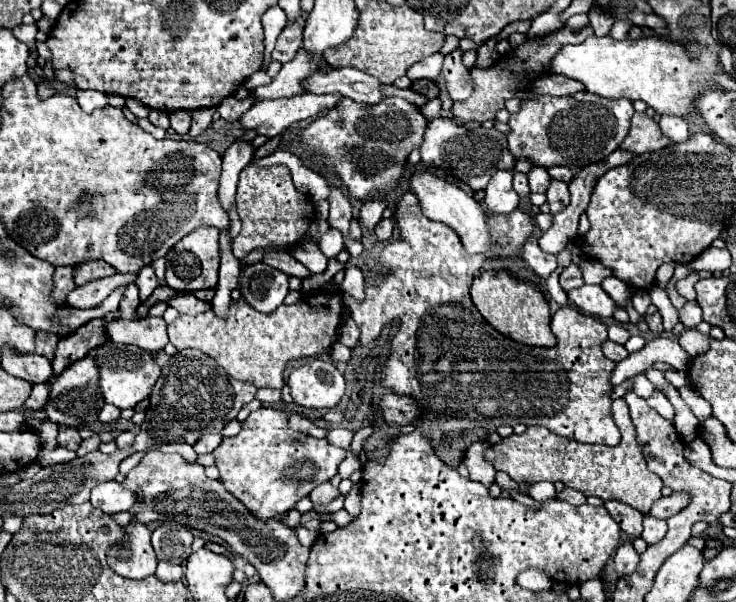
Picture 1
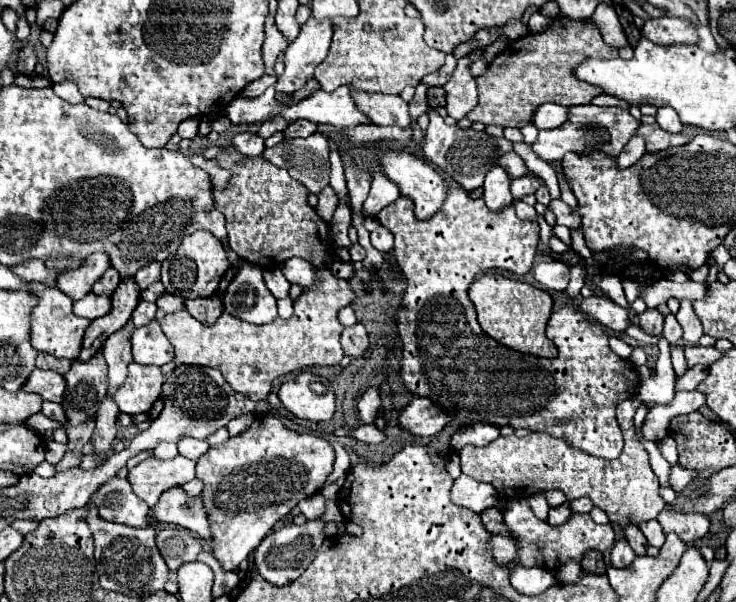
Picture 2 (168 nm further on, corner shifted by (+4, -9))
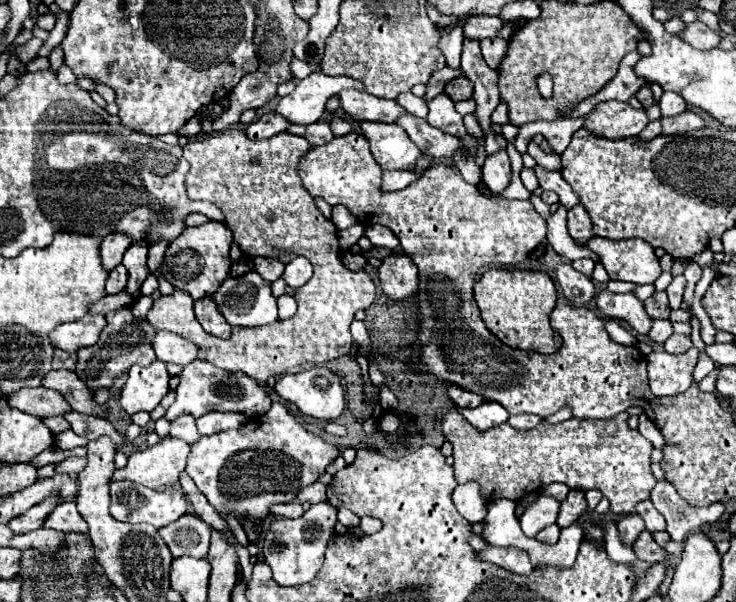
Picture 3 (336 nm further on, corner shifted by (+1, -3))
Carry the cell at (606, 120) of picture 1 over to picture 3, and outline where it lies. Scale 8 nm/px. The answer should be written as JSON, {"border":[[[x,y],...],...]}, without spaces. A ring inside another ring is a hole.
{"border":[[[603,102],[599,104],[591,114],[587,114],[585,126],[587,130],[605,136],[605,138],[627,138],[637,136],[645,126],[649,124],[649,118],[643,108],[635,110],[627,102]]]}

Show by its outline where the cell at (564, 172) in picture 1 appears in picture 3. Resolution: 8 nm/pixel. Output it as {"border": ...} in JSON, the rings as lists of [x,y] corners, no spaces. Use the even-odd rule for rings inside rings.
{"border":[[[471,38],[463,40],[461,70],[475,84],[475,92],[473,92],[473,100],[477,102],[475,116],[477,116],[479,126],[481,126],[483,136],[485,136],[487,154],[493,154],[495,150],[499,152],[501,148],[505,148],[505,138],[499,136],[499,134],[495,134],[493,128],[491,128],[491,124],[493,124],[491,122],[491,112],[501,102],[499,88],[497,88],[499,74],[485,64],[477,40],[471,40]]]}

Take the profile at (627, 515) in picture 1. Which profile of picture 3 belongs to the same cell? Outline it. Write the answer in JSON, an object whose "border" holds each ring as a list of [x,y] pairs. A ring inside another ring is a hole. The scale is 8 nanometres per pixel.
{"border":[[[647,530],[635,540],[633,552],[637,554],[637,558],[641,558],[641,560],[645,560],[645,562],[649,562],[649,564],[657,564],[657,562],[663,560],[665,554],[667,554],[665,548],[661,548],[661,546],[651,538],[651,534],[649,534]]]}

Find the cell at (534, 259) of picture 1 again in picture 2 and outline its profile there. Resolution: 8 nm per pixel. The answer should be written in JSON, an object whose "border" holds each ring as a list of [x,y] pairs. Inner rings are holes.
{"border":[[[552,260],[552,262],[542,262],[534,266],[534,278],[546,288],[546,290],[564,290],[570,278],[570,270],[564,262]]]}

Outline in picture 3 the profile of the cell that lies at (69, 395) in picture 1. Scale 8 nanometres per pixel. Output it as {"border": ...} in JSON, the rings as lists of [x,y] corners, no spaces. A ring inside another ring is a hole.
{"border":[[[129,308],[115,310],[107,314],[107,328],[101,332],[101,338],[95,346],[87,346],[77,352],[77,376],[95,392],[101,386],[111,386],[117,376],[127,372],[135,362],[139,366],[149,366],[157,356],[153,350],[155,328],[145,318],[135,318]]]}

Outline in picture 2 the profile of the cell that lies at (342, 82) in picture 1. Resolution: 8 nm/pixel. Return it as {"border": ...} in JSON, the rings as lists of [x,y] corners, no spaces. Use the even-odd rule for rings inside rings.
{"border":[[[346,84],[356,108],[368,116],[370,122],[380,124],[380,126],[388,126],[388,124],[396,124],[396,126],[412,126],[414,128],[414,142],[422,142],[422,132],[418,128],[418,124],[414,124],[410,120],[408,114],[408,104],[398,96],[398,94],[370,94],[364,90],[358,90],[352,84]]]}

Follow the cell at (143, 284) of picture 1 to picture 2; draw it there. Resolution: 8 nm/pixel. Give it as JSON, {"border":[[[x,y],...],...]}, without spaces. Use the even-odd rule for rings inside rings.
{"border":[[[152,262],[152,264],[144,266],[144,268],[140,268],[136,272],[136,278],[134,278],[134,282],[138,284],[140,290],[146,290],[150,284],[154,284],[158,280],[160,280],[160,264],[158,262]]]}

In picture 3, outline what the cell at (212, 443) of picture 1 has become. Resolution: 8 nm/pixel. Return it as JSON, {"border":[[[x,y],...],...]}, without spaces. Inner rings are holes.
{"border":[[[181,414],[179,418],[175,418],[171,422],[171,436],[181,438],[181,440],[185,440],[189,444],[193,444],[195,440],[201,438],[201,434],[195,428],[195,418],[191,414]]]}

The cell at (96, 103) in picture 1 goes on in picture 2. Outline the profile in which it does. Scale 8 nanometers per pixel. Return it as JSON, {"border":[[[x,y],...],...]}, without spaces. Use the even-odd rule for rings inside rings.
{"border":[[[70,82],[52,84],[52,90],[54,90],[60,98],[64,98],[66,102],[70,102],[70,104],[84,104],[84,100],[86,100],[86,98],[80,94],[78,86],[76,86],[76,84],[70,84]]]}

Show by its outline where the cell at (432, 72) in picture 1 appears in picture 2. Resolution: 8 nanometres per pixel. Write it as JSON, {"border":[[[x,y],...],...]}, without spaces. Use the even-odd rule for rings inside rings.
{"border":[[[448,54],[446,64],[440,70],[436,70],[436,72],[428,74],[426,78],[422,78],[422,84],[426,84],[426,86],[444,86],[446,80],[450,78],[450,74],[454,72],[454,68],[456,68],[456,58],[452,54]]]}

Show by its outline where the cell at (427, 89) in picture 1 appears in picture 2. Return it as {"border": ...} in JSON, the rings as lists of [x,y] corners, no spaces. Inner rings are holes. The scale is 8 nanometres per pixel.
{"border":[[[428,88],[428,104],[430,104],[430,108],[444,106],[444,104],[446,104],[444,90],[442,90],[442,88]]]}

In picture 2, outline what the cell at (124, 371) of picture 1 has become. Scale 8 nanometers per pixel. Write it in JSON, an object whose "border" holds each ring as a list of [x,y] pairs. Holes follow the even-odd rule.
{"border":[[[136,362],[128,364],[128,376],[122,386],[112,392],[112,400],[124,414],[142,414],[158,400],[164,376],[158,366],[142,366]]]}

